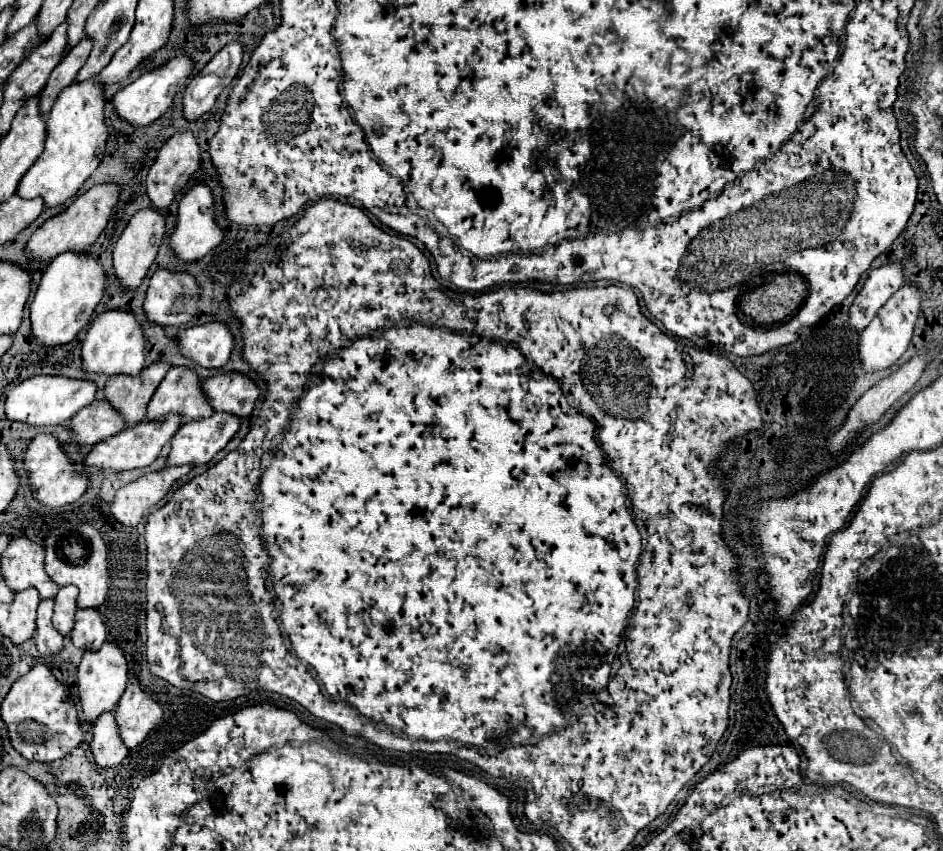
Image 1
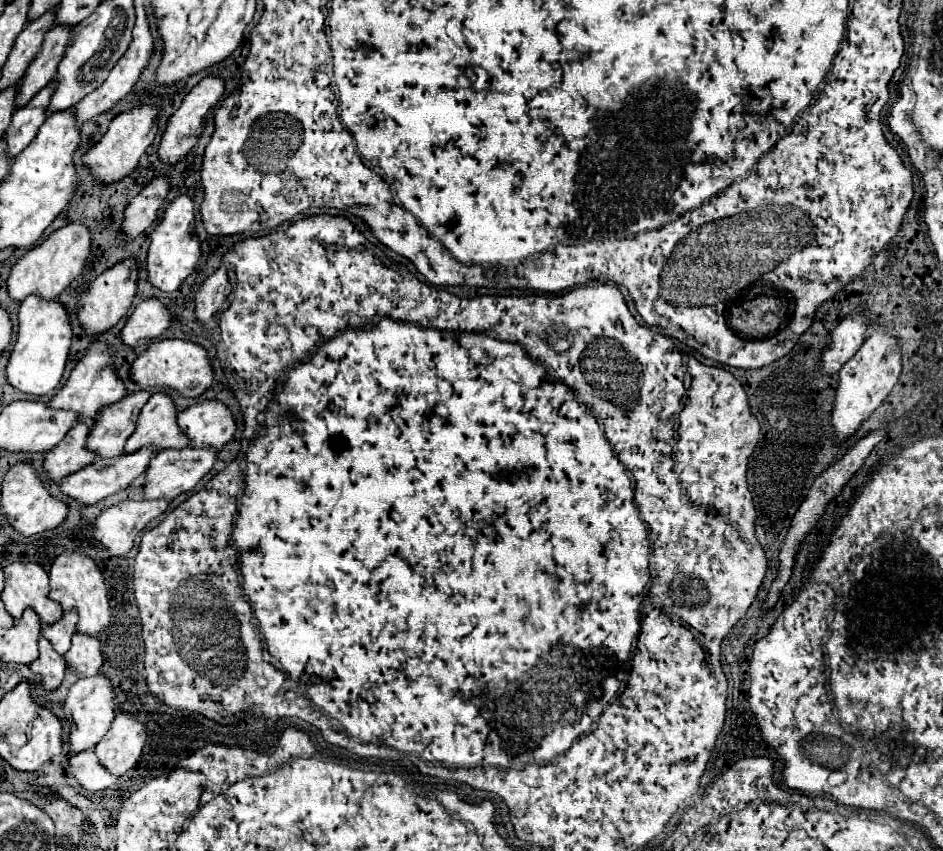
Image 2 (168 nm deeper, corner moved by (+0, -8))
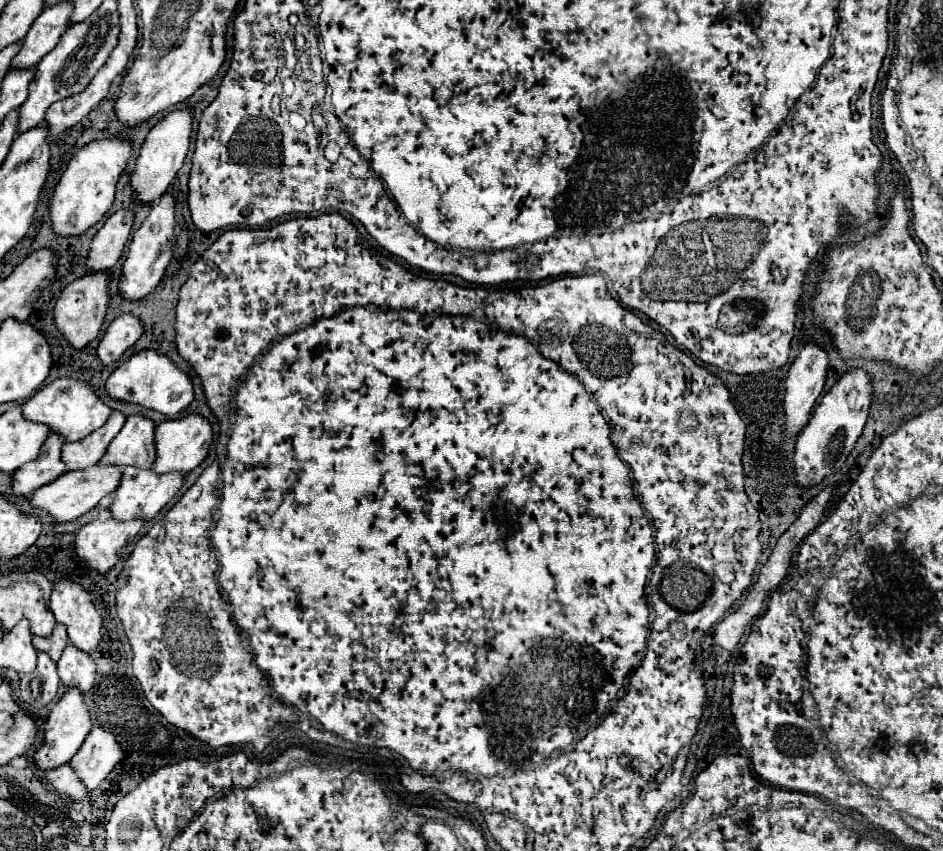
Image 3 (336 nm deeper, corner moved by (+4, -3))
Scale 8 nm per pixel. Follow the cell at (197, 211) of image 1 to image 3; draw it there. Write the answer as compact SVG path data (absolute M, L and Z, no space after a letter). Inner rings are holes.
M165 193L159 201L153 203L153 209L149 217L143 221L143 225L133 233L129 251L125 255L125 263L119 275L119 295L123 301L141 301L145 295L149 295L159 281L163 279L163 273L171 261L173 245L175 245L175 199Z

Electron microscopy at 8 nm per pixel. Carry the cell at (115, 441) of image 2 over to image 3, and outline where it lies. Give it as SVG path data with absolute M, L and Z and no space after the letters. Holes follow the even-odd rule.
M113 411L111 419L101 427L101 431L93 431L85 439L77 443L65 443L61 447L61 459L65 463L65 471L81 471L87 469L105 455L109 441L117 435L117 431L125 425L125 415L121 411Z

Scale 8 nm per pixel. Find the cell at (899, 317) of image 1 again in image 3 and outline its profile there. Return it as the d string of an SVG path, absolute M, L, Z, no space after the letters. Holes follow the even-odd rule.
M865 371L845 373L831 387L831 391L815 407L809 423L803 427L803 431L797 437L797 445L793 453L797 487L811 489L813 485L819 485L823 479L837 473L845 465L849 453L853 451L855 441L859 439L865 427L869 405L871 405L871 379Z

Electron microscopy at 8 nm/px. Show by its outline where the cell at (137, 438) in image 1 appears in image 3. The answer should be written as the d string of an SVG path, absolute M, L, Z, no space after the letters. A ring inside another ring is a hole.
M93 465L93 467L89 467L89 471L73 471L73 475L63 473L53 483L47 483L47 485L39 487L37 491L33 491L33 495L29 497L29 503L33 509L45 511L53 523L69 523L69 521L79 519L87 511L91 511L95 505L99 505L99 501L105 495L113 493L113 487L117 487L117 479L121 479L119 467Z

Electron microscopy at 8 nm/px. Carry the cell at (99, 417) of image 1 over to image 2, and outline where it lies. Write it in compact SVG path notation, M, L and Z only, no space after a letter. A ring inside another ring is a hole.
M77 422L67 436L47 452L45 456L45 468L51 480L59 482L61 478L85 468L87 464L95 462L99 458L97 452L87 448L87 438L89 438L91 426L85 422Z

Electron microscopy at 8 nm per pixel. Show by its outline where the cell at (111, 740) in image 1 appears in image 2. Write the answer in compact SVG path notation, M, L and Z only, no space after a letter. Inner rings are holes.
M83 750L79 754L73 754L69 758L69 772L79 780L79 784L83 788L87 788L89 792L97 792L103 788L111 788L119 776L111 774L97 758L95 750Z

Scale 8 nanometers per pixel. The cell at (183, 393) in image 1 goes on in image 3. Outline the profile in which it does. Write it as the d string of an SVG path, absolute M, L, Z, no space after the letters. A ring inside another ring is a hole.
M141 415L127 417L123 429L109 443L105 455L101 457L101 465L117 465L117 467L141 467L149 469L153 463L153 431L155 423Z

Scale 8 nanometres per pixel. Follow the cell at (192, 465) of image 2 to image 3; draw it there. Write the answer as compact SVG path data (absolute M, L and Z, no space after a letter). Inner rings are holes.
M121 467L121 483L113 493L113 503L109 505L109 513L115 521L151 521L179 491L183 483L183 475L169 473L169 475L153 475L151 469L137 469L137 467Z

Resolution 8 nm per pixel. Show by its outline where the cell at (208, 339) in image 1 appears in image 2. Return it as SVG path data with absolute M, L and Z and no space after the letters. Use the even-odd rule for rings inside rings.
M159 340L151 344L131 366L131 378L141 388L167 386L179 390L183 396L199 396L213 384L215 370L211 366L207 350L191 340Z

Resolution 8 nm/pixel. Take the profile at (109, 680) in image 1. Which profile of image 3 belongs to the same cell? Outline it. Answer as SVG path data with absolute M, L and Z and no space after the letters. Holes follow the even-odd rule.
M69 689L67 695L63 695L59 699L59 703L51 709L51 713L47 715L45 721L45 729L43 729L43 745L31 755L33 763L41 769L41 771L49 771L55 767L61 767L65 763L69 763L69 759L77 753L77 749L81 747L85 735L89 735L89 731L93 729L91 721L89 721L89 713L87 707L83 703L83 695L77 689Z

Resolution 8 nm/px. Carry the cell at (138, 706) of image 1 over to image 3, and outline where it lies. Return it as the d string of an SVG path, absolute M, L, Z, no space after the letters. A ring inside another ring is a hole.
M95 725L69 765L75 771L77 779L85 785L85 789L93 791L121 759L123 751L117 737Z

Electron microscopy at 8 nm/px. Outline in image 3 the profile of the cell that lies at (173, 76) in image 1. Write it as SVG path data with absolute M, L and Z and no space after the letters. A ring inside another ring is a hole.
M101 139L79 149L79 153L71 159L69 167L61 175L61 181L57 183L49 201L49 219L55 235L77 237L101 221L101 217L113 205L115 185L119 181L119 175L125 171L129 157L129 139Z

